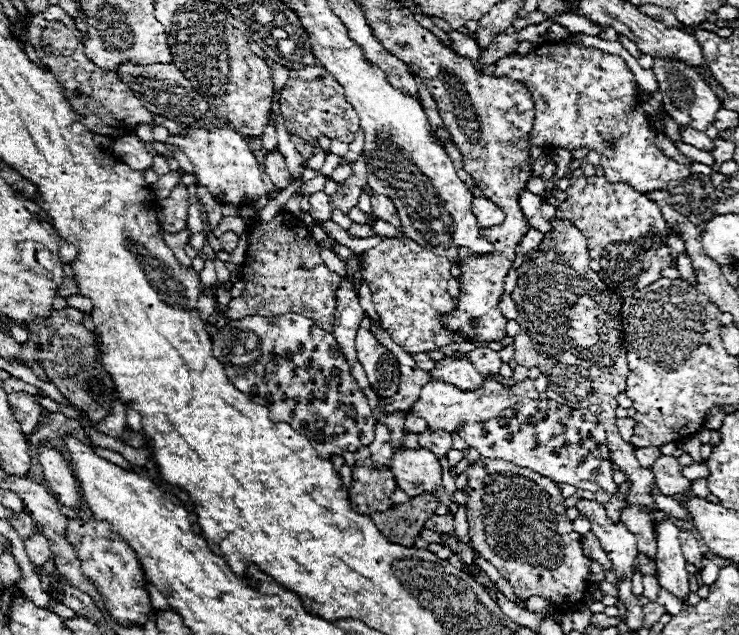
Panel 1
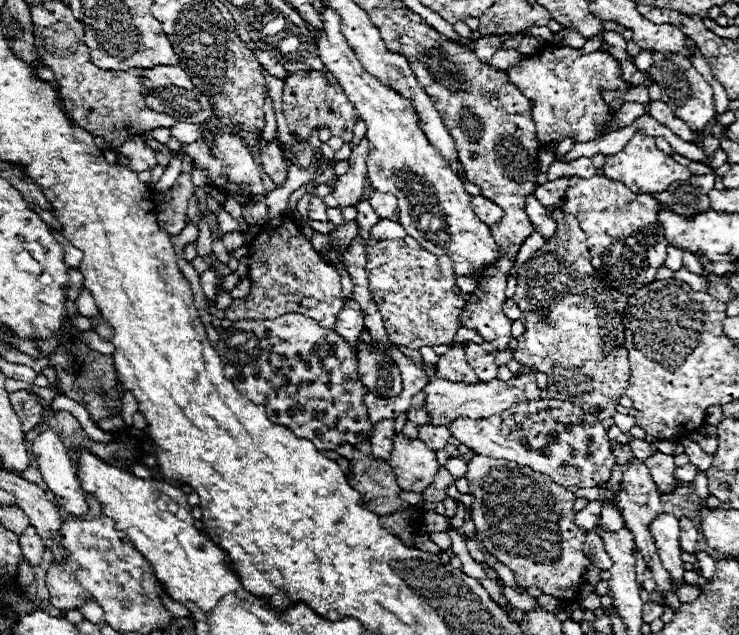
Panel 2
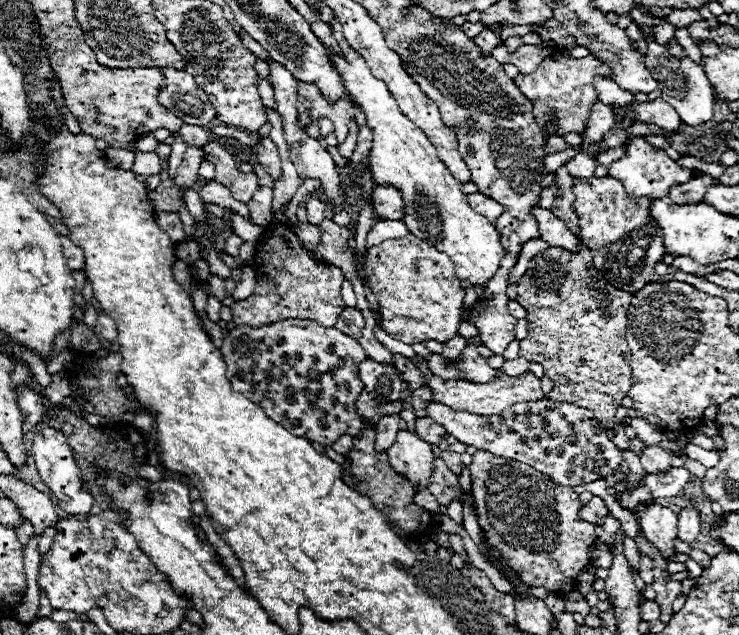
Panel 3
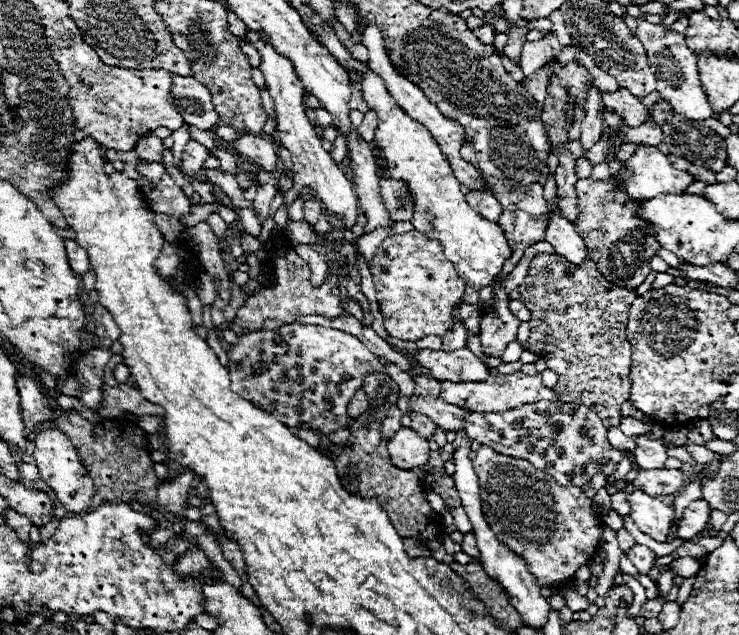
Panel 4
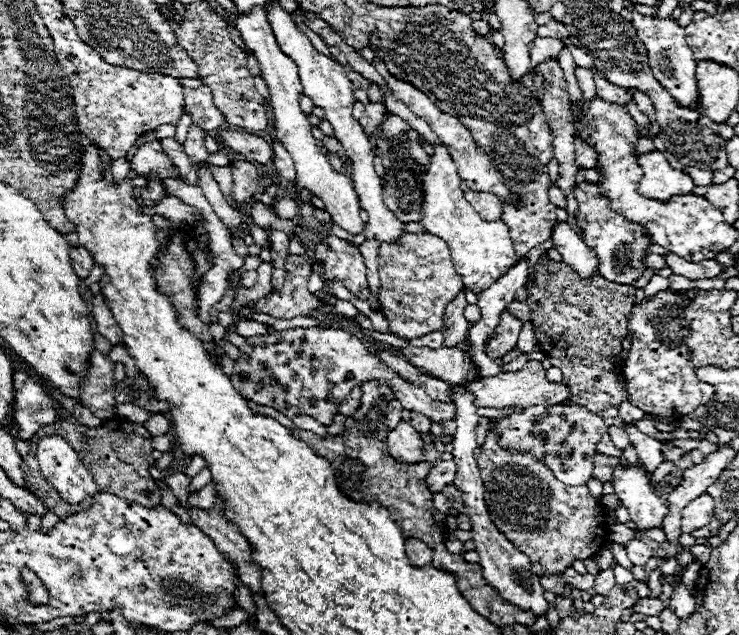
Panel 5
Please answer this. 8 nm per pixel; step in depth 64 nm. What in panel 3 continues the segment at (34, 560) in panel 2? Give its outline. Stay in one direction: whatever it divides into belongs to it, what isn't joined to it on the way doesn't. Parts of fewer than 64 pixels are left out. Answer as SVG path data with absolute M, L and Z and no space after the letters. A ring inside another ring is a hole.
M24 520L24 524L16 530L16 534L18 534L18 538L20 538L20 544L26 548L26 546L28 546L28 540L34 536L34 526L32 526L28 520Z

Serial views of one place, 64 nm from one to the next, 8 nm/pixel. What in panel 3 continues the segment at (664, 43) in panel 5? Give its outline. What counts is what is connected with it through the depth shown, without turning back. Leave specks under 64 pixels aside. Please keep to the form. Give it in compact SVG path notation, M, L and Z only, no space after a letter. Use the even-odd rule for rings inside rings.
M648 40L648 58L646 58L648 72L658 82L658 88L662 90L662 98L674 106L680 120L688 126L698 126L714 116L714 92L712 84L708 82L704 70L696 66L684 52L684 48L676 42L670 44L656 44L654 40Z

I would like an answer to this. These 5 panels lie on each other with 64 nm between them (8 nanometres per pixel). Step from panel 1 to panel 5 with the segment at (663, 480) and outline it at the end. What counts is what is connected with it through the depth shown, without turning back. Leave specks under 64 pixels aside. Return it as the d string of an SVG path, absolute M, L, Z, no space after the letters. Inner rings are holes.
M628 426L626 428L630 442L638 454L638 460L642 462L642 466L646 466L646 470L654 472L662 462L664 462L664 454L662 454L662 442L654 440L646 434L642 434L638 428Z

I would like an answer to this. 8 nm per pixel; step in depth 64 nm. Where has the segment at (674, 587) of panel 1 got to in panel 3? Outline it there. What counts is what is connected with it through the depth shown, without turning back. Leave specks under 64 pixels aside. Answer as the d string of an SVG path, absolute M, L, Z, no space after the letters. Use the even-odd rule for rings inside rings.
M640 504L640 524L646 534L646 538L660 550L660 556L666 562L672 562L672 556L676 554L674 542L678 538L678 516L664 506L658 504Z

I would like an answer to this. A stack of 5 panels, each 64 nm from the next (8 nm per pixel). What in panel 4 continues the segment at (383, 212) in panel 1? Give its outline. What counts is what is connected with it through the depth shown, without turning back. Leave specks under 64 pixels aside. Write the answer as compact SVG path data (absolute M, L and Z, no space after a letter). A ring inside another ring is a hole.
M382 178L380 180L380 198L382 204L386 206L386 212L394 220L410 220L414 210L412 210L412 198L410 192L406 190L404 182L392 180L392 178Z

